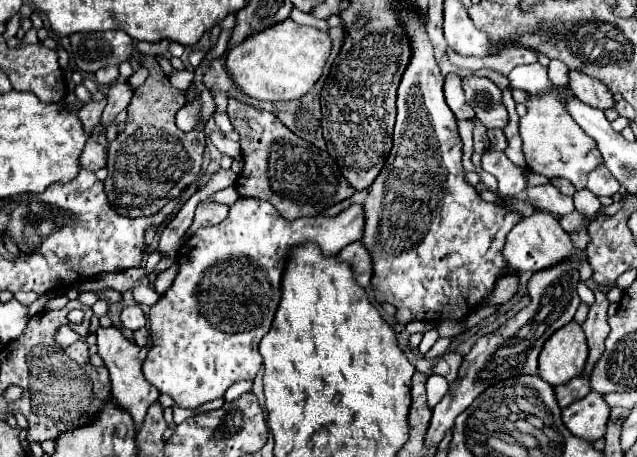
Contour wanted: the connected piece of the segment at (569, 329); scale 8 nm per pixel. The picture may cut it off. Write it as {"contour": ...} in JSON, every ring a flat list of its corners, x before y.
{"contour":[[568,323,548,343,538,357,538,375,552,387,564,385,582,375,588,359,586,335,578,323]]}

